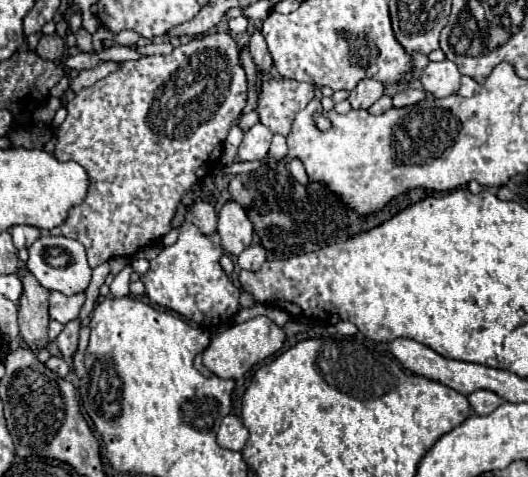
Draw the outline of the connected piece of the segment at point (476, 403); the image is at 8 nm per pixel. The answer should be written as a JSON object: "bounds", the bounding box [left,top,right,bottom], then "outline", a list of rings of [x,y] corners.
{"bounds":[467,390,505,416],"outline":[[[477,390],[473,394],[467,396],[469,402],[471,402],[471,408],[479,414],[479,416],[485,416],[485,414],[491,414],[497,406],[501,406],[505,400],[501,396],[497,396],[495,392],[491,390]]]}

